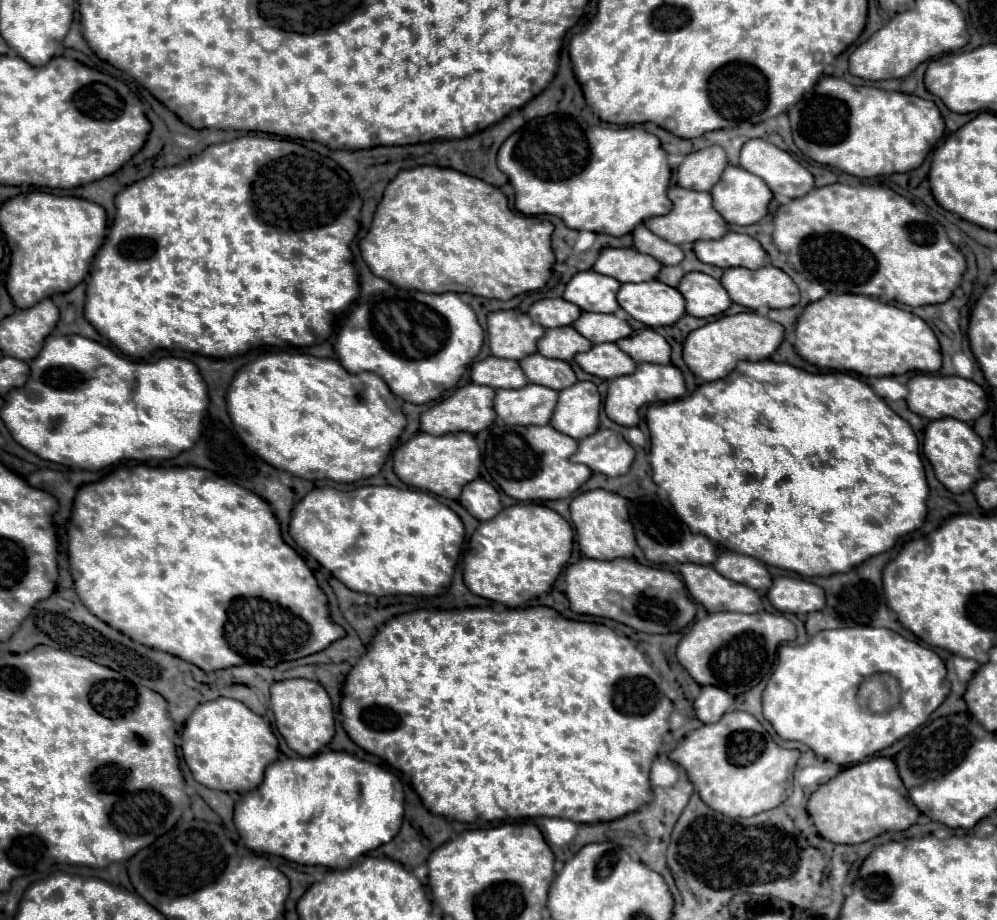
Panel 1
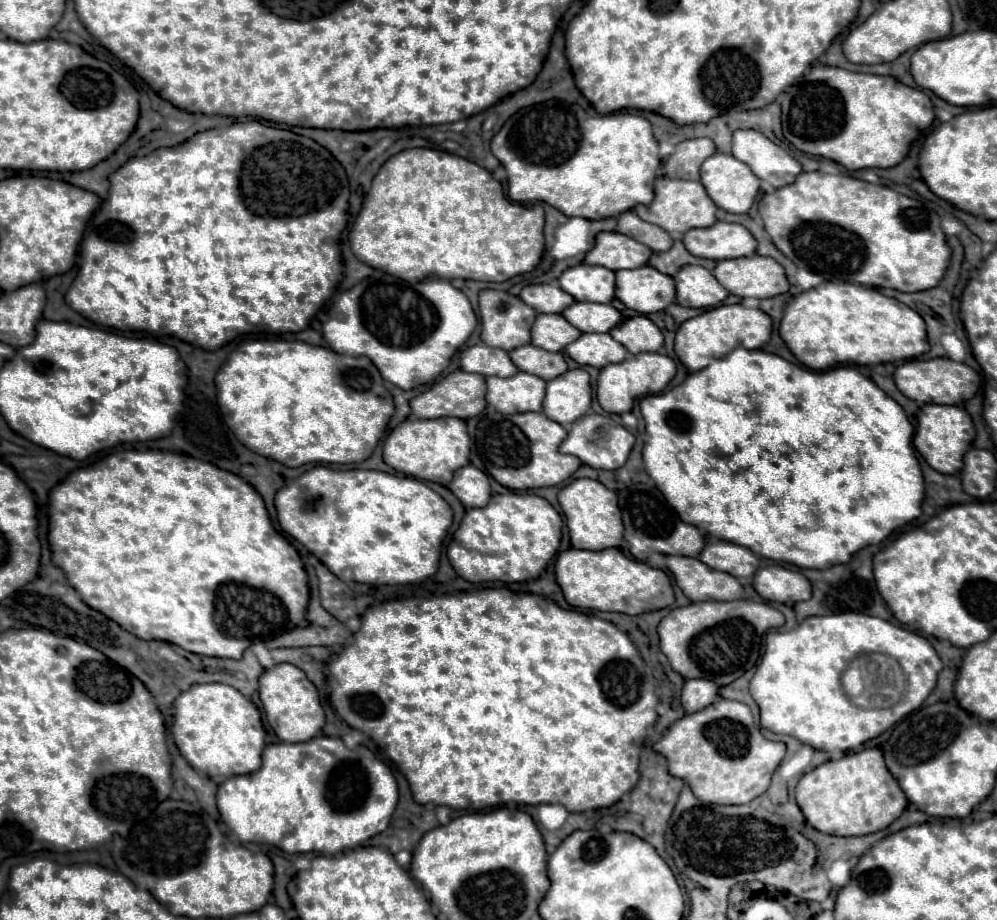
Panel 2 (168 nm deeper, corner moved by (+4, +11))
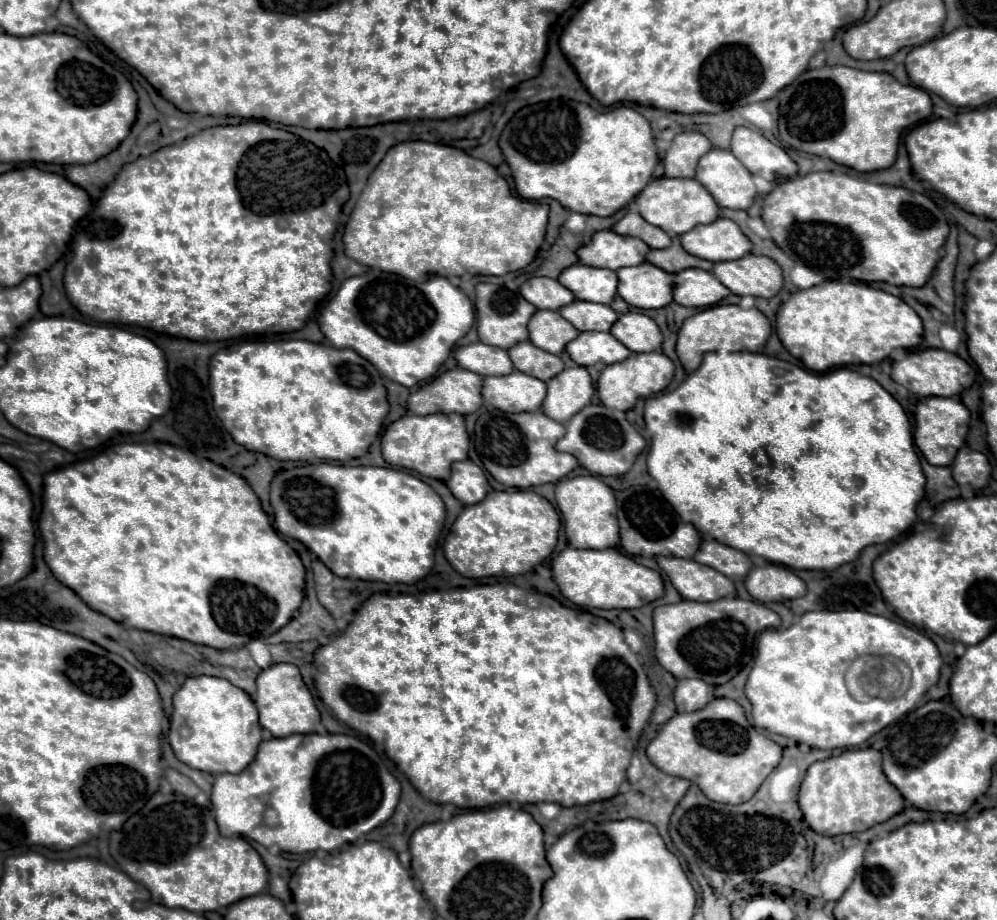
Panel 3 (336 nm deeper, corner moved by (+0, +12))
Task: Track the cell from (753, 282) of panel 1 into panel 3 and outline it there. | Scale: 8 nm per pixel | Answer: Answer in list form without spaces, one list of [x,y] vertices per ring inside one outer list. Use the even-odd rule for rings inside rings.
[[[752,253],[736,261],[714,263],[712,273],[736,295],[774,297],[784,283],[782,269],[774,259]]]

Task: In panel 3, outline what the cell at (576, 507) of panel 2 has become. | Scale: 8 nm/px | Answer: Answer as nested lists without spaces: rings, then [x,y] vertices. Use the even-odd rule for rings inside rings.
[[[594,475],[562,479],[556,485],[556,503],[564,515],[568,545],[576,549],[608,549],[620,545],[614,491]]]

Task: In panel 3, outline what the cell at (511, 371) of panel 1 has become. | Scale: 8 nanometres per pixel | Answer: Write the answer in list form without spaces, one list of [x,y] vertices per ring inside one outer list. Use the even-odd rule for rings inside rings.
[[[470,343],[458,347],[454,357],[458,361],[458,367],[474,371],[478,375],[510,375],[514,371],[508,353],[486,343]]]

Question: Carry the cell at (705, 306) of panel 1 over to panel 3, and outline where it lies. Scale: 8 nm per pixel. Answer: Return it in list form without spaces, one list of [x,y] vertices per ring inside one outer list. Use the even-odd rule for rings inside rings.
[[[684,269],[674,277],[674,301],[684,307],[710,307],[730,295],[710,271]]]

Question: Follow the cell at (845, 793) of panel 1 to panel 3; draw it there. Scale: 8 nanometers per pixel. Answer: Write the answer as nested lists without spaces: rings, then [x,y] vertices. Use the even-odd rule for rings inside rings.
[[[850,749],[826,761],[816,761],[808,767],[800,785],[798,805],[806,823],[820,835],[842,835],[868,829],[884,823],[904,809],[900,791],[888,783],[882,771],[880,751],[876,749]]]

